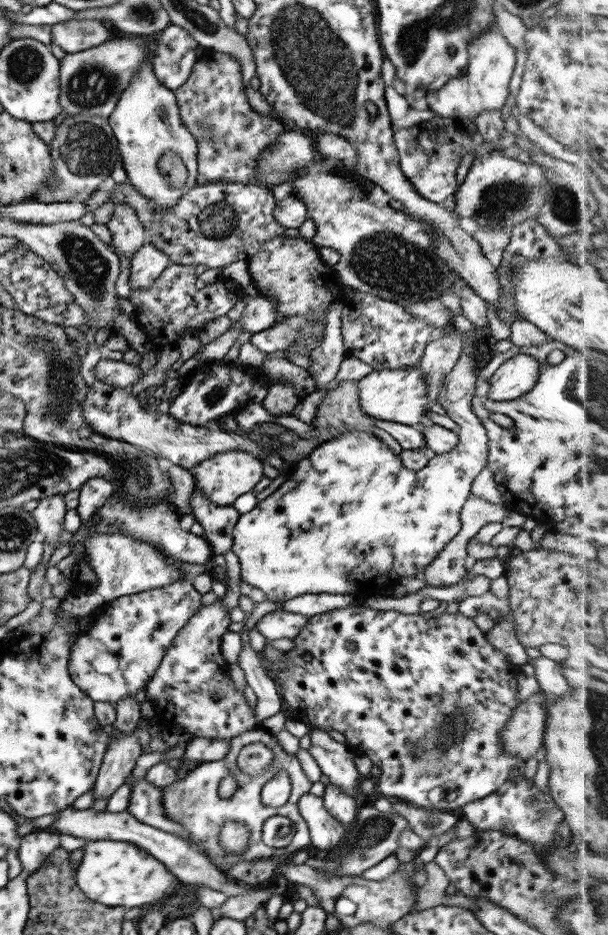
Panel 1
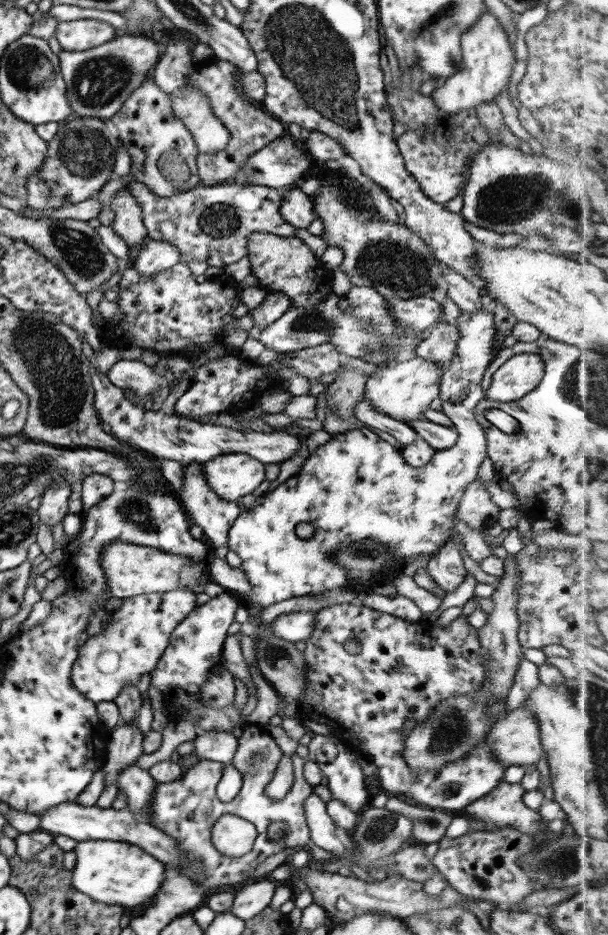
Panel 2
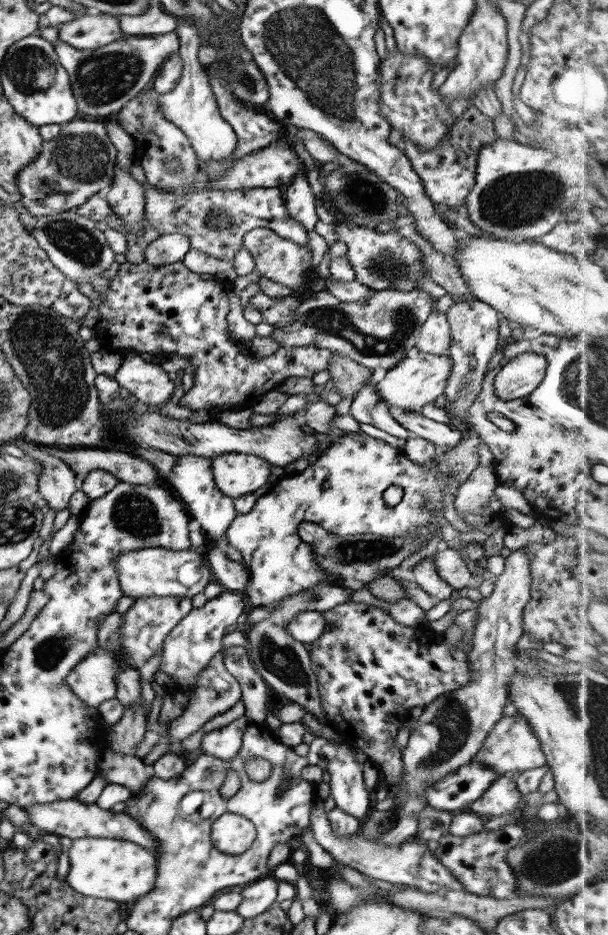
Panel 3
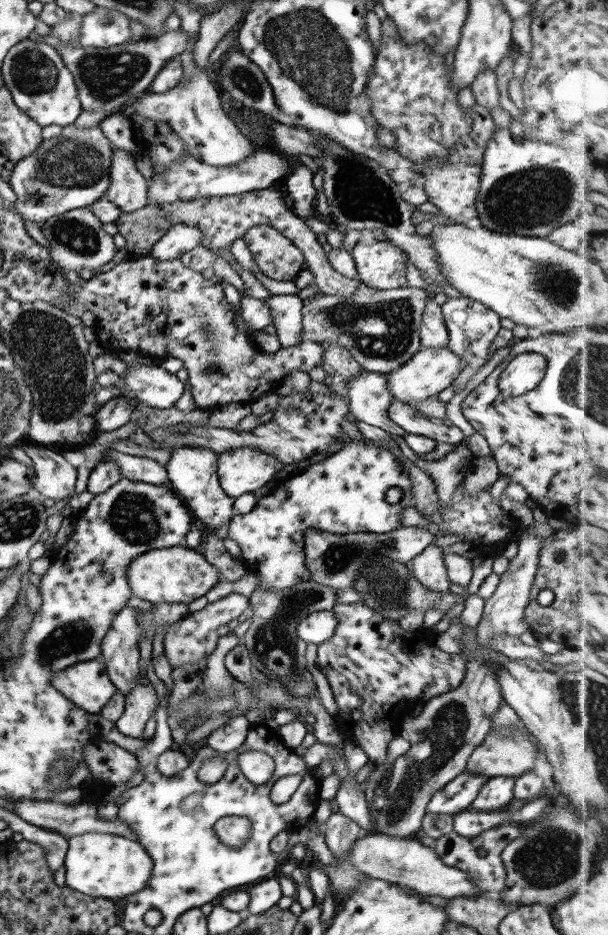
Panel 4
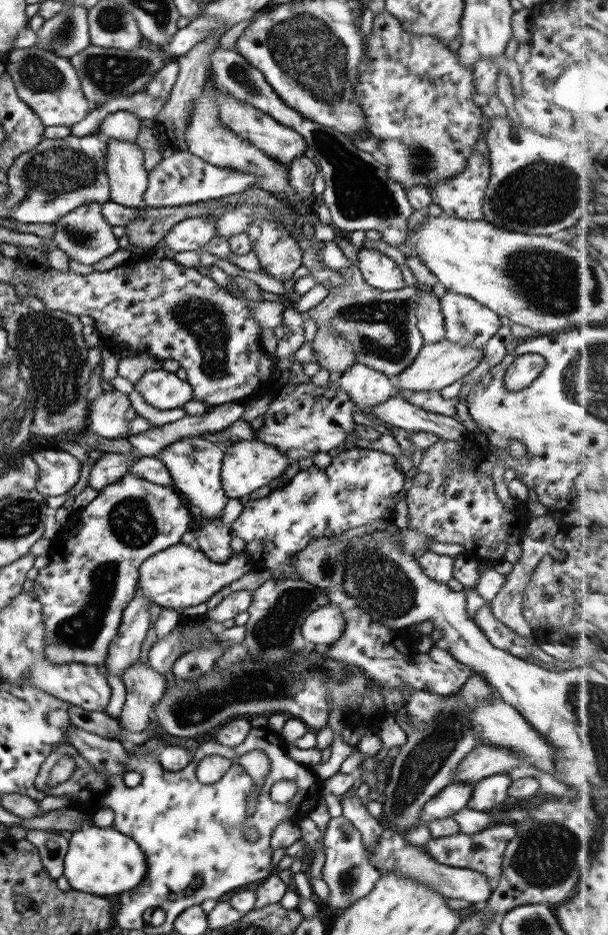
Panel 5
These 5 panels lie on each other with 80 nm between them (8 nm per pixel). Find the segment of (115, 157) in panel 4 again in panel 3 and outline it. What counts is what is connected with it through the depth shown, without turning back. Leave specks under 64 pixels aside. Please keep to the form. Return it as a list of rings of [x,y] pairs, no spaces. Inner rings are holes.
[[[115,165],[114,176],[109,192],[105,196],[105,202],[111,207],[119,219],[123,220],[125,229],[129,233],[139,233],[139,221],[143,217],[145,208],[145,199],[143,199],[143,187],[137,183],[128,173]]]

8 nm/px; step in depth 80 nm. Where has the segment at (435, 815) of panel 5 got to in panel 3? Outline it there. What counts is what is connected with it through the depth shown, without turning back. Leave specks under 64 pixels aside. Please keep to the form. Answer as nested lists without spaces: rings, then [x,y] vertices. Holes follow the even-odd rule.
[[[469,761],[463,766],[458,766],[453,772],[444,774],[439,780],[431,783],[431,786],[423,789],[425,805],[433,810],[453,812],[453,814],[467,811],[468,806],[478,800],[497,777],[498,774],[483,763]]]

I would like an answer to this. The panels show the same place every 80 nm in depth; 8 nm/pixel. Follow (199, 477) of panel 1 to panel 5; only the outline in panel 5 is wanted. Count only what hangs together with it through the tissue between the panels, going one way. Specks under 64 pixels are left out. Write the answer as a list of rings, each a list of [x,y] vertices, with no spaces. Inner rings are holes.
[[[239,440],[224,447],[223,451],[220,468],[221,486],[228,498],[238,500],[279,476],[289,466],[289,462],[291,463],[291,460],[274,446],[263,444],[257,440]]]

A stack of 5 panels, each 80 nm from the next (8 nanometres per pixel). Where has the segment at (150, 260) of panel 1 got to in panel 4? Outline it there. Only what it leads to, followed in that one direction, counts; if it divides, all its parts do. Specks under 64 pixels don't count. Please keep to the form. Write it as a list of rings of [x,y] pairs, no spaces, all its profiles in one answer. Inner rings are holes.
[[[185,224],[171,225],[170,228],[159,237],[157,242],[149,249],[148,257],[157,261],[169,261],[177,259],[183,253],[196,247],[201,247],[201,231]]]

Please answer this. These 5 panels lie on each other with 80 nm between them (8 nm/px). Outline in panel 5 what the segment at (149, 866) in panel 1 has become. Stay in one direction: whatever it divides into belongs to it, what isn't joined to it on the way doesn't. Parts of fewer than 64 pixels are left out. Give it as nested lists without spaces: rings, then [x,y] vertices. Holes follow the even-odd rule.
[[[97,826],[71,832],[62,862],[62,875],[71,889],[98,897],[135,888],[147,870],[145,856],[134,840],[119,831]]]

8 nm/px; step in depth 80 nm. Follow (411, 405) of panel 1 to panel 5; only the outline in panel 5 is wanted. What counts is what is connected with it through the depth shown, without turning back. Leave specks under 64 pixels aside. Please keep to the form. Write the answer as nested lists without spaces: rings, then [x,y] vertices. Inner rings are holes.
[[[447,339],[439,342],[422,345],[415,355],[413,362],[406,369],[401,370],[392,379],[394,385],[399,390],[410,390],[410,392],[439,391],[455,380],[467,376],[472,368],[475,368],[482,357],[482,349],[471,348],[464,344],[461,346],[456,342],[449,342]]]

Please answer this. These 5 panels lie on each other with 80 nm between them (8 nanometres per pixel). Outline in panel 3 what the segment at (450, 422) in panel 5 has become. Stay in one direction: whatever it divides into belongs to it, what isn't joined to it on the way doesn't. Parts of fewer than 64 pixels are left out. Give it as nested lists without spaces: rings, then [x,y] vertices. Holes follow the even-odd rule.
[[[391,409],[391,416],[413,436],[422,438],[435,446],[452,447],[462,437],[461,432],[451,424],[435,422],[421,416],[421,413],[400,412]]]

